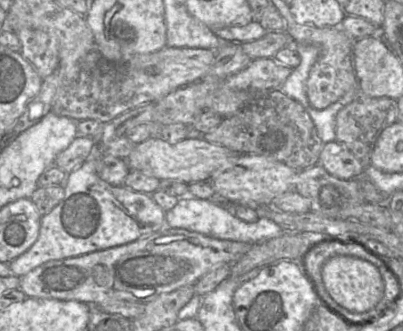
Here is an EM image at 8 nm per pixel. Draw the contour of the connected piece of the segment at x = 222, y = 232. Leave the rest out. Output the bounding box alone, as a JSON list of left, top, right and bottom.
[165,196,284,244]

